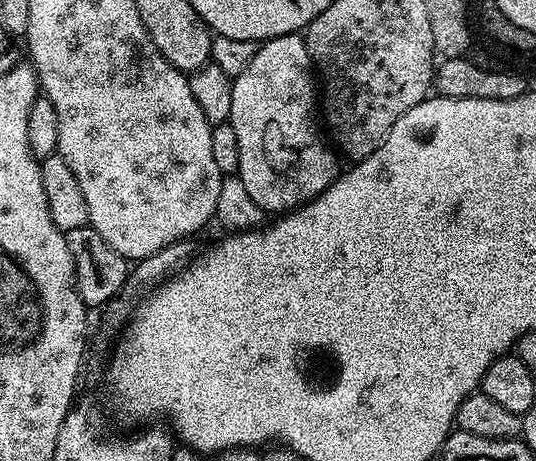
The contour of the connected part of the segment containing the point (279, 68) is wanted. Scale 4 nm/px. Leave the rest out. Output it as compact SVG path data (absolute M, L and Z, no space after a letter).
M301 33L276 36L261 43L252 64L248 64L248 68L234 78L229 123L236 131L236 141L240 147L236 176L244 180L244 189L264 212L270 213L271 210L271 215L281 216L298 209L305 202L320 196L320 192L328 189L340 173L339 155L326 147L319 119L318 122L314 119L314 110L316 114L316 67Z

